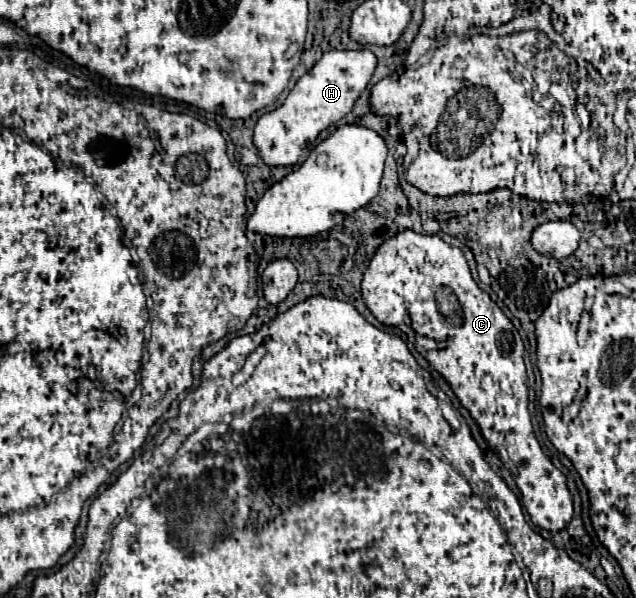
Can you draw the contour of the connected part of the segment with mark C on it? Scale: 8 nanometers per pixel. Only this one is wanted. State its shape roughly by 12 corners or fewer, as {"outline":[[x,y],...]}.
{"outline":[[405,230],[369,262],[385,326],[447,342],[441,374],[531,522],[573,518],[527,410],[523,340],[461,248]]}

